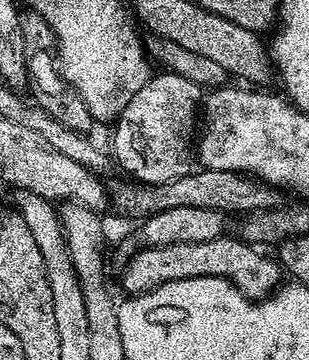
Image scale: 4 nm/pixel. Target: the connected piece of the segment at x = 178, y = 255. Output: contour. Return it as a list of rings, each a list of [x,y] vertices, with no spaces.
[[[223,236],[204,243],[146,246],[139,249],[124,266],[121,271],[122,286],[127,290],[125,292],[127,295],[133,296],[143,294],[146,290],[155,290],[157,286],[163,286],[171,278],[227,278],[248,300],[254,298],[266,300],[279,289],[284,274],[273,257],[265,258],[258,250],[261,249],[255,248],[238,236],[235,238]]]

